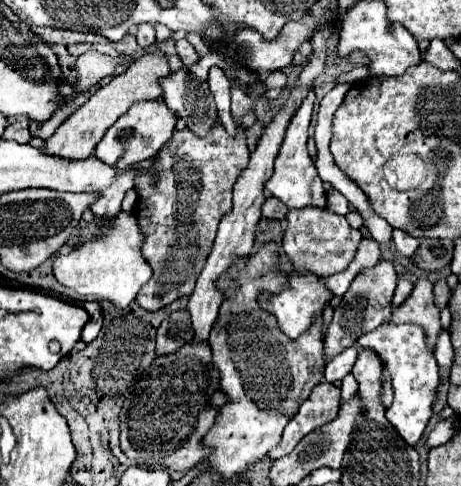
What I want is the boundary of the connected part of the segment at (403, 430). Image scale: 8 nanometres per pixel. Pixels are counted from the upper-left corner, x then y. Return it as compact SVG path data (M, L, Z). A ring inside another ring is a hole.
M384 323L378 329L364 333L358 339L358 345L376 351L378 357L382 359L382 363L388 367L388 373L392 377L392 389L394 389L394 403L386 409L386 419L408 445L414 445L420 439L420 435L432 415L434 389L440 381L438 363L434 359L434 353L428 351L428 345L424 345L422 327Z

